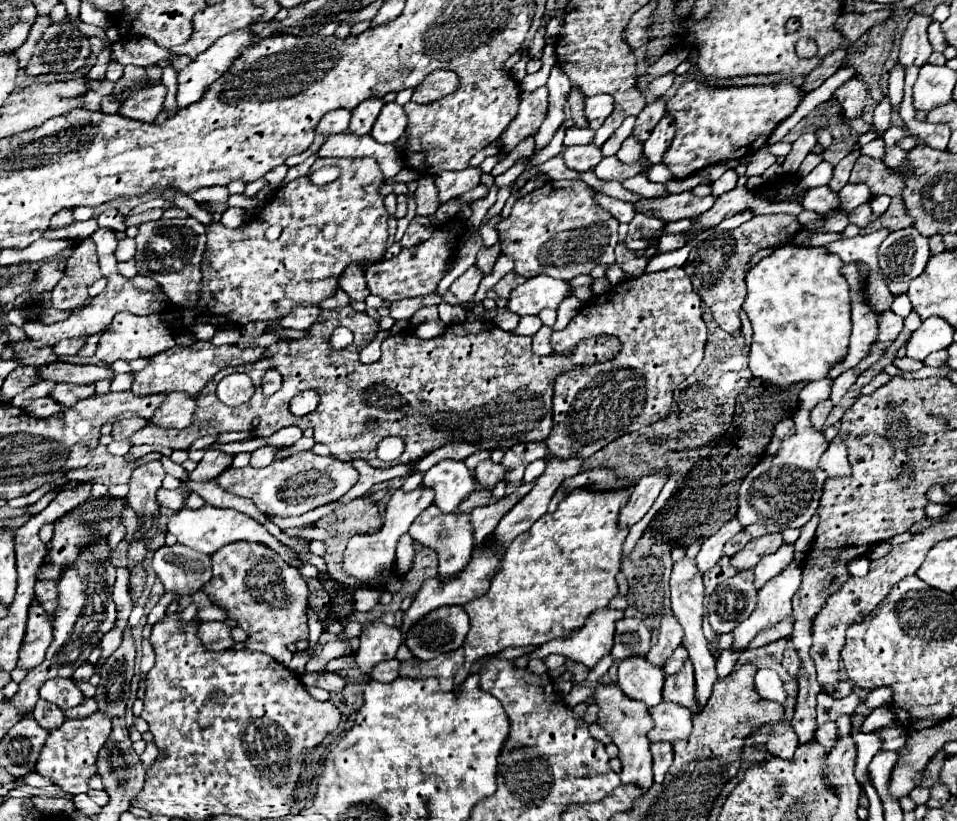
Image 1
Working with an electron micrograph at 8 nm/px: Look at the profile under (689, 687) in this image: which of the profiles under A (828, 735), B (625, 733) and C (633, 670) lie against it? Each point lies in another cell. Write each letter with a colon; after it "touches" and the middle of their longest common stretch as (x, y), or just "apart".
A: apart
B: apart
C: touches (662, 688)

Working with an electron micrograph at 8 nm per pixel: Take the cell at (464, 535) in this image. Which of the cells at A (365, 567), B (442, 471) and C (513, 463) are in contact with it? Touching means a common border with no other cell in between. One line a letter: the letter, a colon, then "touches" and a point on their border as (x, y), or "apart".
A: touches (419, 516)
B: touches (444, 511)
C: apart

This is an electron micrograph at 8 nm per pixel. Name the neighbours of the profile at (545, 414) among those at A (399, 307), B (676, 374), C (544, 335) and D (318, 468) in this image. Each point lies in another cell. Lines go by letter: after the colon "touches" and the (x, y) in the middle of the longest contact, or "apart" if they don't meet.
A: touches (422, 307)
B: touches (580, 368)
C: touches (535, 352)
D: touches (339, 459)

